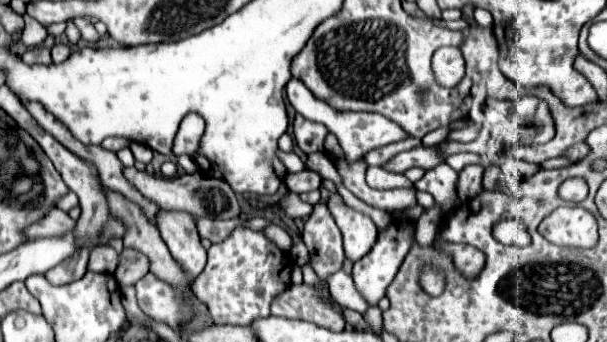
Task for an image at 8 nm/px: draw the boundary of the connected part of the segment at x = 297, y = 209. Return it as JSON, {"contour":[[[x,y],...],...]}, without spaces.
{"contour":[[[287,192],[287,194],[281,198],[279,208],[281,208],[287,216],[291,216],[291,218],[305,218],[305,216],[309,216],[311,210],[313,210],[313,206],[307,204],[307,202],[301,202],[301,200],[299,200],[299,194],[295,194],[295,192]]]}

